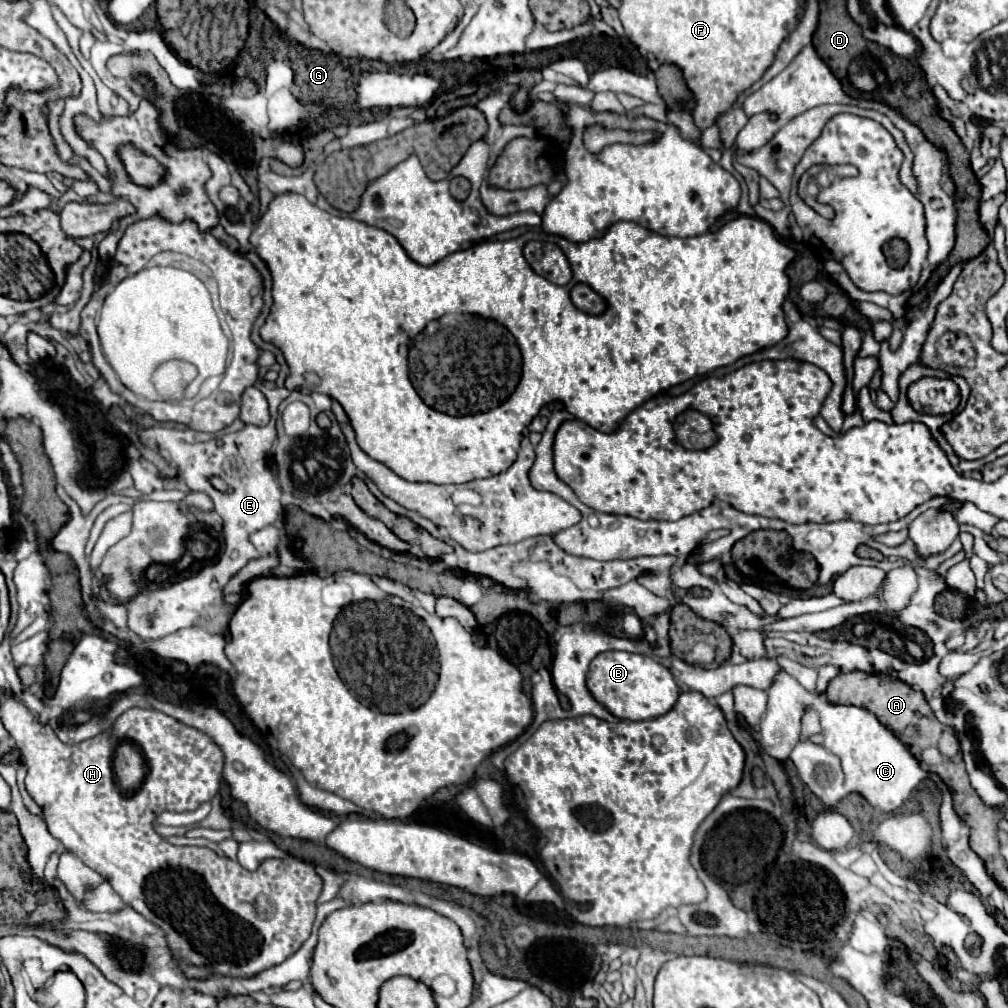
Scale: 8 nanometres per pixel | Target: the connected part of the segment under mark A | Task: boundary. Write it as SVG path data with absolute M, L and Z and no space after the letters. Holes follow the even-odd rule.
M849 672L839 674L833 678L827 686L827 698L831 704L855 704L861 708L867 708L871 714L879 718L899 740L903 740L913 756L921 756L921 752L929 746L937 746L937 740L941 736L941 724L933 716L933 710L929 708L925 696L911 686L885 676L885 674L865 674L865 672ZM915 726L921 726L921 734L915 734Z

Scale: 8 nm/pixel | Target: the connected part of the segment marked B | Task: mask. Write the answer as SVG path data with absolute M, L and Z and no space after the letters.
M601 652L589 668L587 688L591 696L621 720L651 720L667 714L679 696L673 674L649 656L631 652Z

